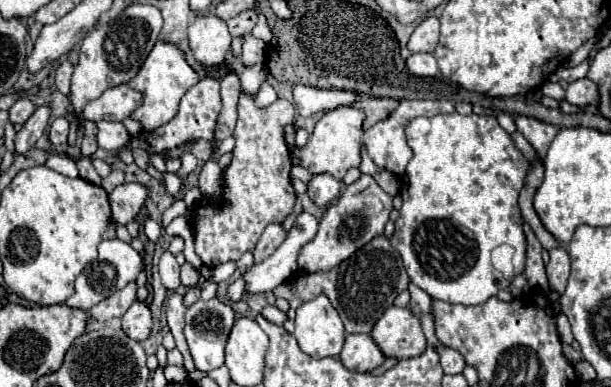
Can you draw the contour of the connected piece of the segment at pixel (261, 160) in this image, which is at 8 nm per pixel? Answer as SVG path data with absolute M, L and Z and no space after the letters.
M241 93L237 113L233 161L223 173L223 201L231 205L207 205L195 209L195 253L207 267L239 261L243 253L255 249L263 229L269 223L283 223L295 205L295 189L291 187L289 177L291 157L281 129L293 121L295 107L287 99L277 99L275 111L259 111L255 97Z

